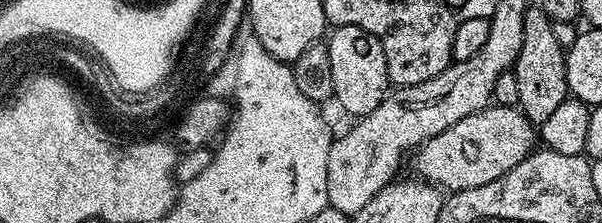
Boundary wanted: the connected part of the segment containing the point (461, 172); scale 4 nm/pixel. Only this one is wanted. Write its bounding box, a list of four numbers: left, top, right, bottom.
[413,104,536,193]

